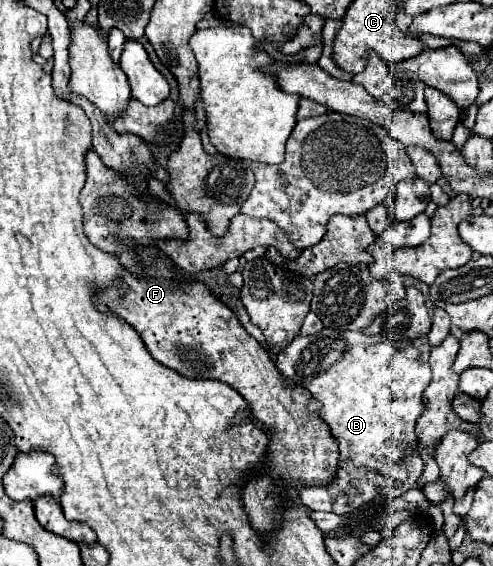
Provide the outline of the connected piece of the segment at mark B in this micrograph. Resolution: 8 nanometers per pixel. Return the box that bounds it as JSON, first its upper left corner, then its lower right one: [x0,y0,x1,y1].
[276,329,432,513]

